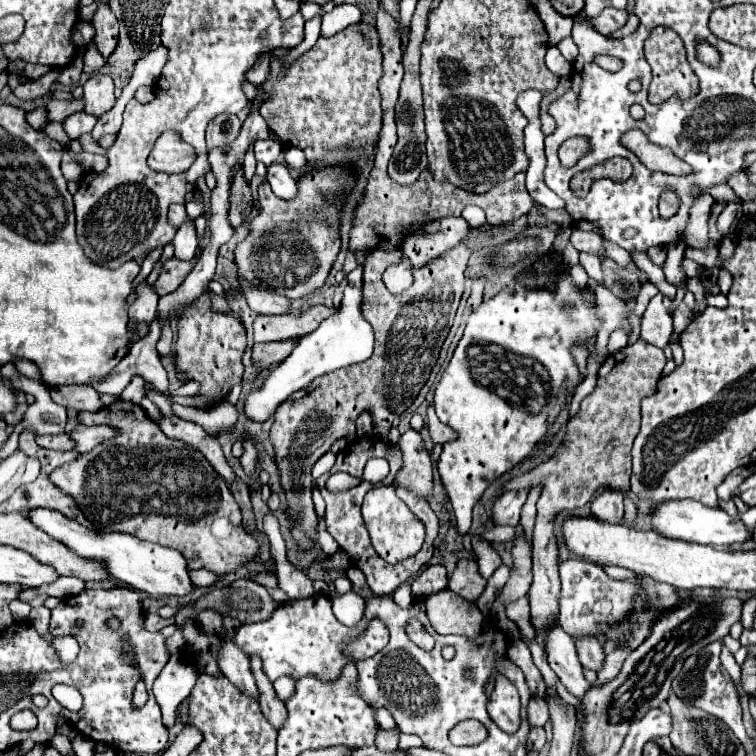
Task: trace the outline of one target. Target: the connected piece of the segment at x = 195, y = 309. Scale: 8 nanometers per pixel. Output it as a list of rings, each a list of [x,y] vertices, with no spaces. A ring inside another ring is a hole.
[[[200,296],[198,302],[194,302],[190,308],[186,308],[180,314],[178,340],[176,340],[176,346],[174,346],[176,366],[178,366],[178,370],[186,372],[188,380],[198,380],[200,386],[202,386],[200,394],[210,398],[210,400],[222,400],[230,392],[230,388],[242,380],[242,354],[244,354],[246,346],[248,346],[248,340],[246,340],[246,330],[244,330],[242,322],[236,316],[212,312],[206,296]]]

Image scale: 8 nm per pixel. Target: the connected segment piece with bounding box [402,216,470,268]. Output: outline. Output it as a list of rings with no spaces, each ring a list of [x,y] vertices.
[[[448,216],[422,228],[414,228],[404,240],[402,250],[408,254],[414,268],[422,268],[424,264],[428,264],[428,260],[436,260],[440,252],[454,248],[468,234],[468,230],[470,226],[462,216]]]

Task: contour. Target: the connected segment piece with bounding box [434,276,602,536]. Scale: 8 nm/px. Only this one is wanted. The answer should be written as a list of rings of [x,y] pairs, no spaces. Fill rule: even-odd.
[[[562,276],[554,292],[526,290],[518,282],[510,282],[470,314],[464,336],[434,390],[434,406],[440,422],[456,432],[456,440],[442,446],[438,472],[454,508],[460,535],[469,532],[474,504],[484,490],[502,474],[510,472],[544,440],[556,416],[566,406],[568,396],[574,392],[574,386],[578,386],[580,368],[576,368],[572,348],[580,346],[588,350],[590,340],[602,326],[598,304],[584,300],[584,294],[586,288],[572,284],[570,276]]]

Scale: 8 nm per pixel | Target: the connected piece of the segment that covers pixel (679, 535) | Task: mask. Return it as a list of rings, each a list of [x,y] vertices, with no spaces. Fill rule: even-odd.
[[[664,500],[652,512],[652,526],[666,538],[706,544],[712,548],[740,546],[750,538],[744,522],[740,518],[730,518],[722,508],[708,508],[696,500]]]

